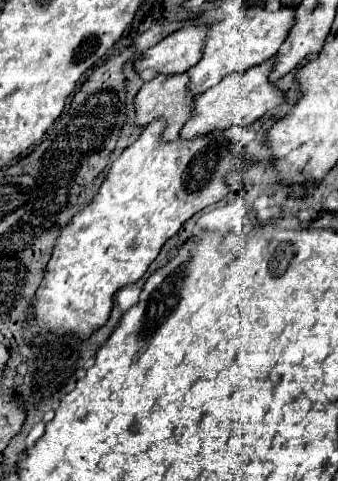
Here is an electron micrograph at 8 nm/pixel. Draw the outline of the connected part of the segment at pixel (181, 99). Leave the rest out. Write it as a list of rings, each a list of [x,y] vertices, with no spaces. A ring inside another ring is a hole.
[[[180,73],[180,75],[156,75],[150,83],[144,83],[142,89],[138,91],[136,99],[134,99],[134,109],[136,109],[136,119],[134,119],[134,125],[136,127],[146,127],[150,125],[152,121],[156,119],[162,119],[164,121],[164,133],[162,133],[162,141],[172,141],[172,139],[178,139],[178,133],[184,125],[184,121],[188,119],[190,115],[190,109],[192,109],[192,103],[194,103],[194,97],[188,97],[188,73]]]

